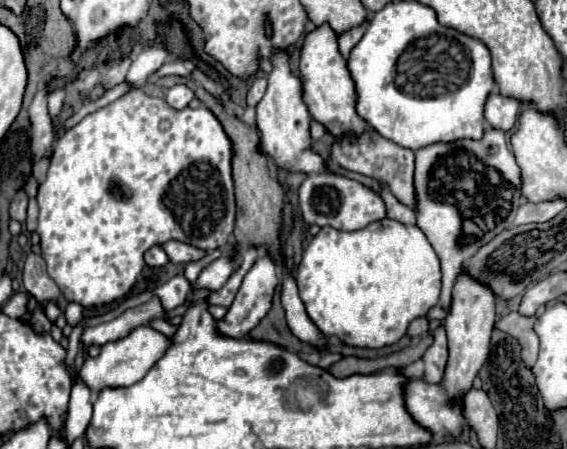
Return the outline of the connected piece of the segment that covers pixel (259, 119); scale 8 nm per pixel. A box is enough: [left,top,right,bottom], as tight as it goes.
[256,53,330,173]

